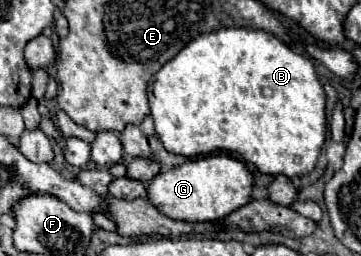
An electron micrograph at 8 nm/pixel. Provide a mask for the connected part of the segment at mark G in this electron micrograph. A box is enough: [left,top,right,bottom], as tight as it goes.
[149,153,253,223]

